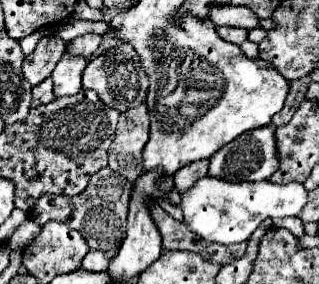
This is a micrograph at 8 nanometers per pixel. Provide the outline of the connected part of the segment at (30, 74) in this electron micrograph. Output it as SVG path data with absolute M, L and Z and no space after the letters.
M43 36L37 48L23 60L23 76L31 86L41 84L45 78L51 76L55 64L61 60L65 52L65 42L57 36Z

